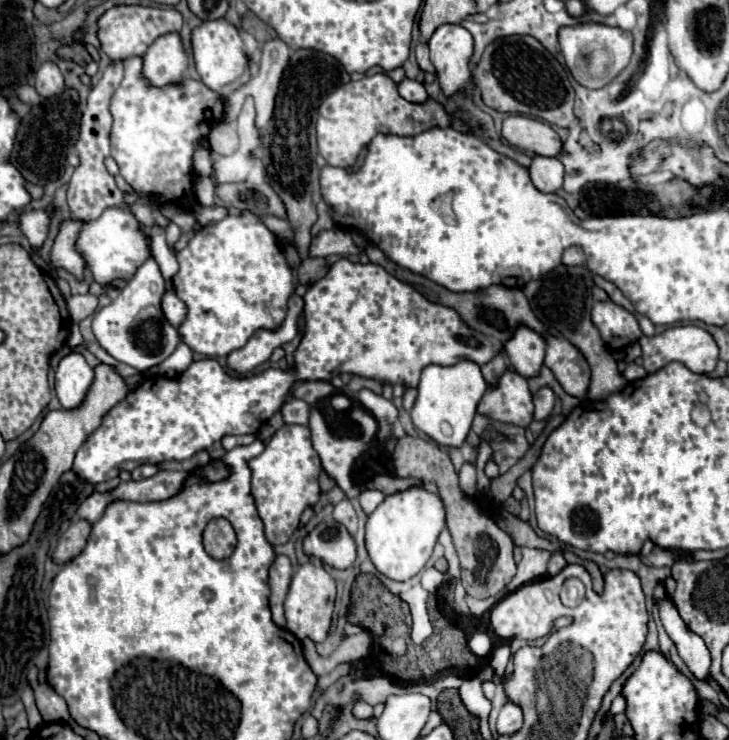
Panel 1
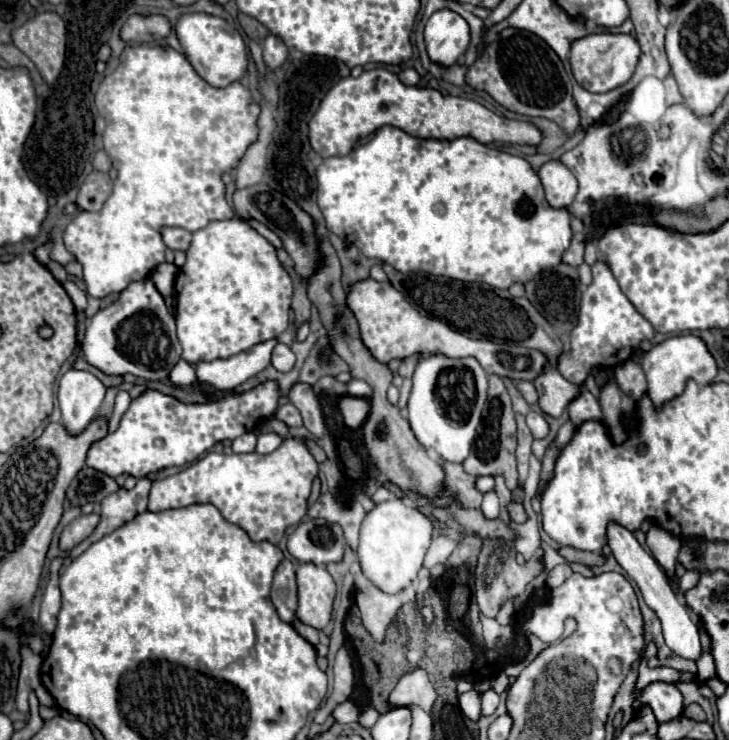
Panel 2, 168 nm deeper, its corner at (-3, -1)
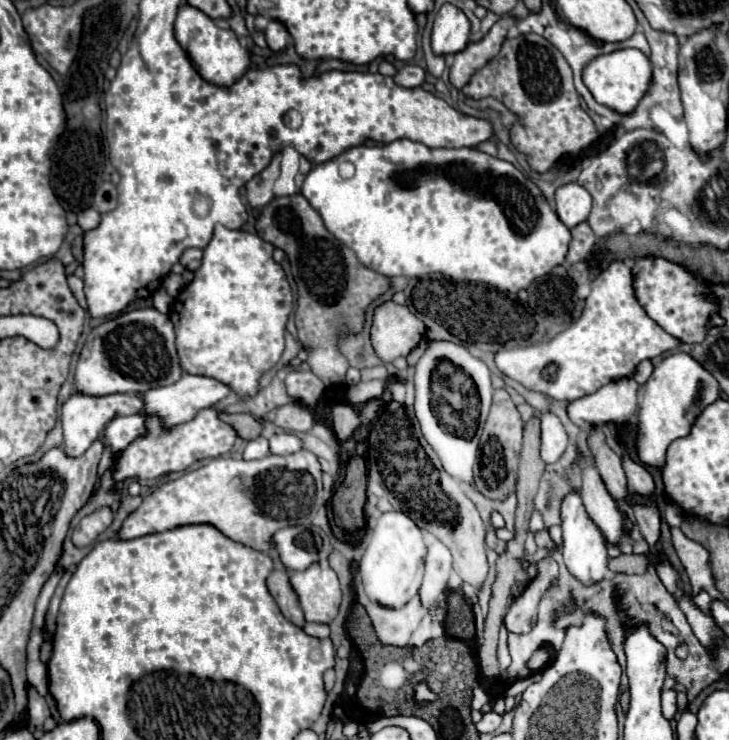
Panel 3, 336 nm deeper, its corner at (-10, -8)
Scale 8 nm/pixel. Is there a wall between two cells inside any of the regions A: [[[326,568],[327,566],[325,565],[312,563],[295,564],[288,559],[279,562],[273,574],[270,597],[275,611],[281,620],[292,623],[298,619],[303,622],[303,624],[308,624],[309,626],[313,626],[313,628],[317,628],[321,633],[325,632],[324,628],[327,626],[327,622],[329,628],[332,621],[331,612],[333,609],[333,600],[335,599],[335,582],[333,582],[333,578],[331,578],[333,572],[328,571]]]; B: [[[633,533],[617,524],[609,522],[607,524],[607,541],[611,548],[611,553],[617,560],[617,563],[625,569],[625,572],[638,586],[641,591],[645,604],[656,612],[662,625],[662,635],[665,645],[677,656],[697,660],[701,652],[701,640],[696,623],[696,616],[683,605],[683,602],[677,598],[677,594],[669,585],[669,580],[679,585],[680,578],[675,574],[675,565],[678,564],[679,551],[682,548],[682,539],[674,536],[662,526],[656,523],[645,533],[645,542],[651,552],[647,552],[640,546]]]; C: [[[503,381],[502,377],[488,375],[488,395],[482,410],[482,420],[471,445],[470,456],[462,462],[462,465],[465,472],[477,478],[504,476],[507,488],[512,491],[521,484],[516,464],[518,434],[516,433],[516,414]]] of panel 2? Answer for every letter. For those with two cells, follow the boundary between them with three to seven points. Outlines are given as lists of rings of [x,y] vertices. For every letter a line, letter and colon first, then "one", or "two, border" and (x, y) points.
A: two, border (295, 564), (295, 582), (297, 585), (296, 618)
B: two, border (650, 552), (654, 561), (669, 579)
C: one

